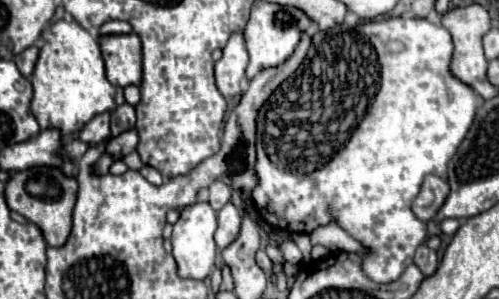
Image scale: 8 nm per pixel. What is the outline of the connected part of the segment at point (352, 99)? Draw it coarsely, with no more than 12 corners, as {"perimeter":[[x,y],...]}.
{"perimeter":[[426,19],[340,23],[256,117],[258,215],[390,283],[482,99]]}

